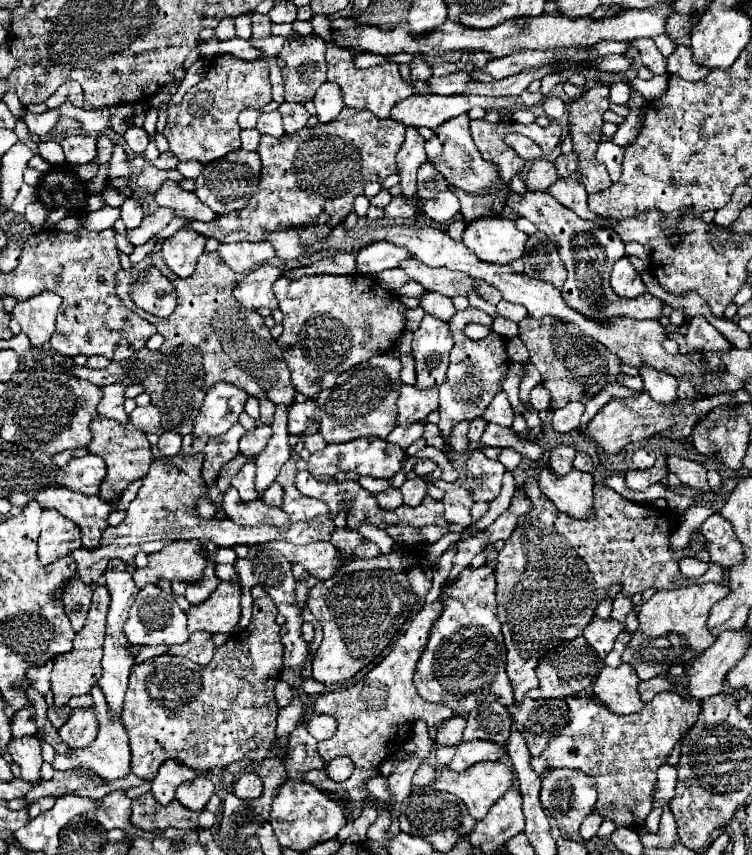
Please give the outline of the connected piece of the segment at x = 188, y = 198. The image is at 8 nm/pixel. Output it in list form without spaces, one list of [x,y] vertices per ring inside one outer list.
[[[168,180],[160,186],[160,190],[154,194],[154,202],[162,208],[174,210],[174,216],[186,218],[186,220],[200,220],[200,222],[212,222],[216,216],[206,204],[202,204],[194,192],[182,190],[176,182]]]

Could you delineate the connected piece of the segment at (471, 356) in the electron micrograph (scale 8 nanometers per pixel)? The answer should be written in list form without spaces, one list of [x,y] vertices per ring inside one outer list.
[[[466,308],[462,312],[456,312],[456,316],[452,316],[448,320],[450,324],[450,332],[454,334],[454,348],[450,352],[450,368],[448,368],[448,378],[444,384],[438,386],[440,390],[440,422],[438,428],[444,436],[444,454],[448,456],[452,452],[448,438],[450,438],[450,430],[452,426],[456,426],[456,422],[472,422],[474,418],[480,418],[484,414],[484,410],[488,408],[488,404],[492,402],[492,398],[502,390],[500,388],[500,378],[506,374],[506,368],[510,364],[508,356],[506,356],[506,346],[504,346],[504,338],[496,332],[490,332],[486,338],[482,340],[470,340],[464,336],[464,326],[470,322],[478,322],[484,326],[492,326],[492,318],[476,308]]]

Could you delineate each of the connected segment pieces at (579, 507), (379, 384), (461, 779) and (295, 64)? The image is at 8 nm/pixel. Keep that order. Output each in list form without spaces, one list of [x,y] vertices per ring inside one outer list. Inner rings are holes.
[[[536,468],[540,490],[572,518],[590,518],[594,514],[594,480],[592,474],[572,470],[566,476],[554,474],[550,468]]]
[[[380,354],[342,372],[332,388],[322,390],[316,404],[320,408],[320,434],[324,440],[328,444],[342,444],[360,436],[386,438],[398,424],[396,398],[402,386],[400,368],[402,364],[398,358]]]
[[[480,762],[464,772],[452,772],[452,770],[444,768],[442,774],[438,776],[438,780],[434,782],[434,790],[450,792],[450,794],[458,796],[466,804],[470,816],[474,820],[482,820],[486,816],[486,812],[496,804],[496,800],[502,798],[502,794],[508,788],[512,788],[512,784],[514,784],[514,772],[510,770],[510,766],[506,766],[504,762]]]
[[[314,36],[304,42],[286,40],[282,52],[278,54],[286,86],[286,102],[304,104],[314,98],[316,90],[326,82],[324,52],[326,42]]]

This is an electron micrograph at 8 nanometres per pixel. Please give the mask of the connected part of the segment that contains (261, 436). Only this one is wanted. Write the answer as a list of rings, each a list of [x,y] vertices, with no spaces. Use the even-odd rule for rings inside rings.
[[[260,424],[256,430],[252,432],[246,432],[242,438],[240,438],[240,452],[246,456],[246,458],[254,458],[262,452],[262,448],[266,446],[268,438],[272,436],[272,428],[266,426],[266,424]]]

